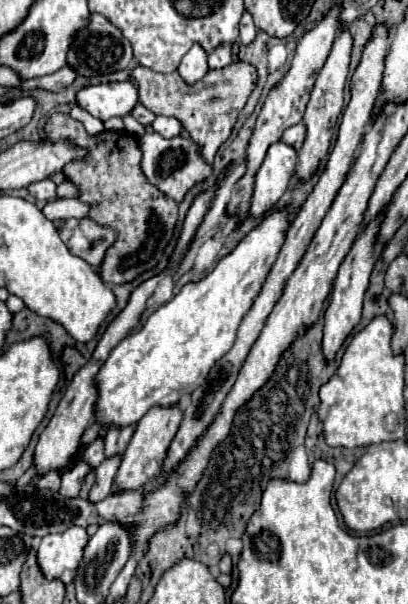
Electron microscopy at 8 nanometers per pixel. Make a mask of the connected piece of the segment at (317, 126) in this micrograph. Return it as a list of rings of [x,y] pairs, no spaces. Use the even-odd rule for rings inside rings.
[[[349,28],[341,30],[341,34],[335,38],[333,50],[331,50],[325,66],[317,74],[317,80],[315,80],[315,86],[311,90],[307,110],[305,110],[305,116],[303,116],[303,122],[307,126],[307,138],[303,142],[303,148],[299,150],[299,164],[297,164],[297,172],[295,172],[297,178],[309,178],[317,170],[319,162],[329,152],[331,136],[333,136],[333,130],[337,126],[337,118],[343,110],[343,88],[345,88],[345,80],[347,80],[347,72],[349,72],[351,48],[353,48],[353,36],[351,36]]]

